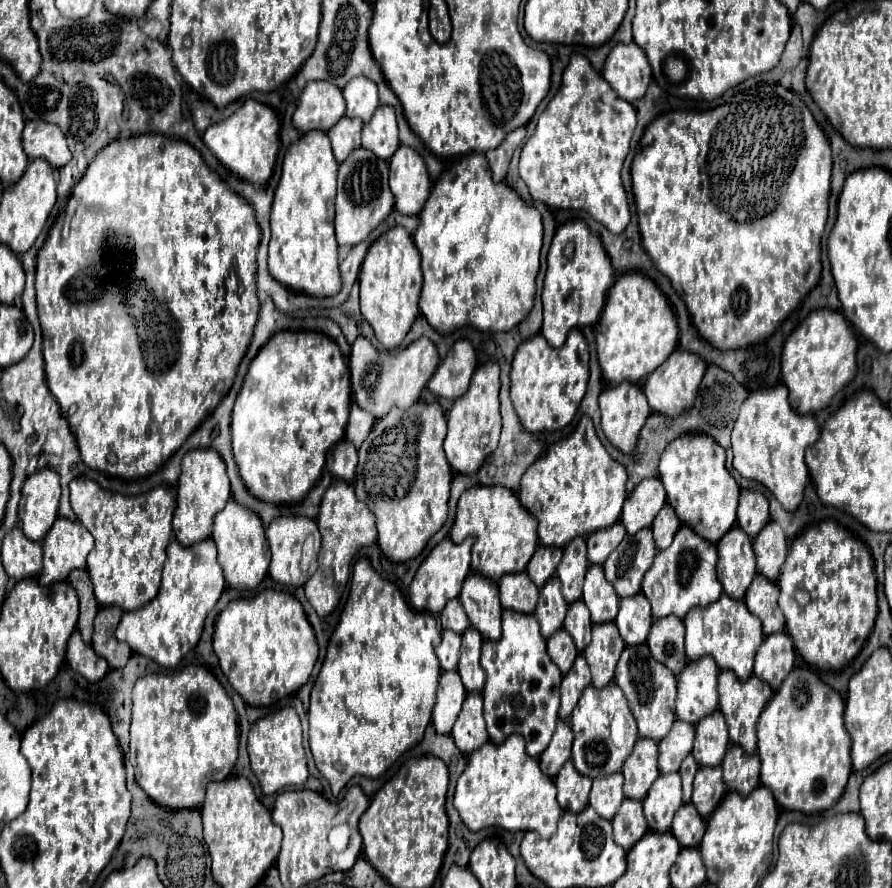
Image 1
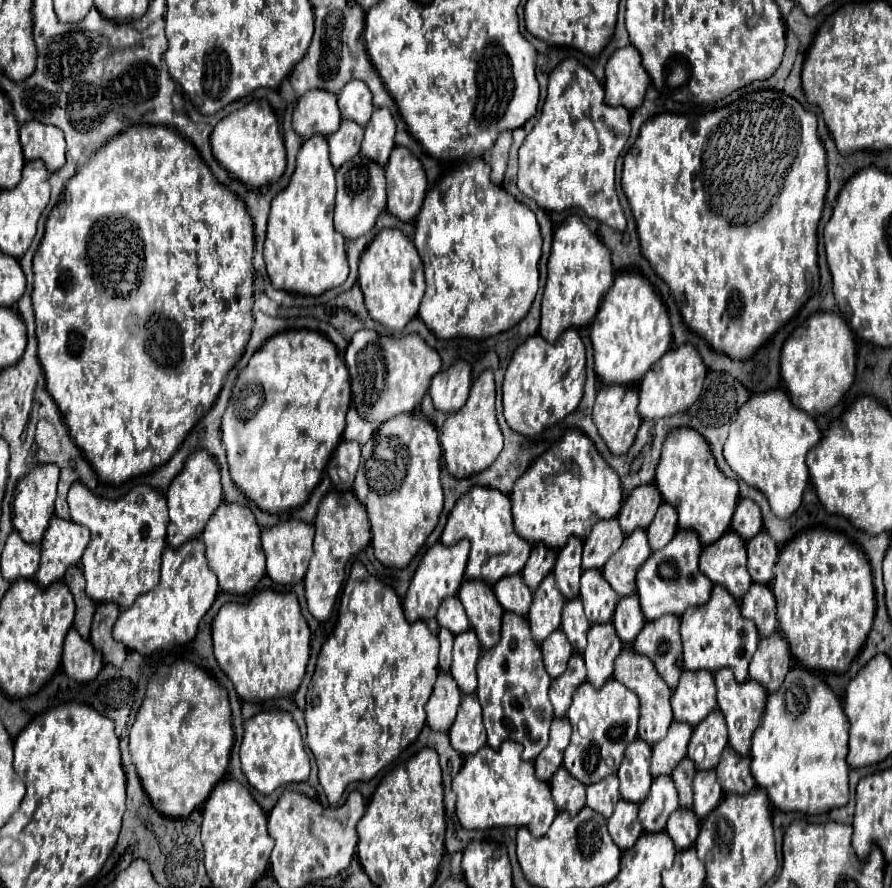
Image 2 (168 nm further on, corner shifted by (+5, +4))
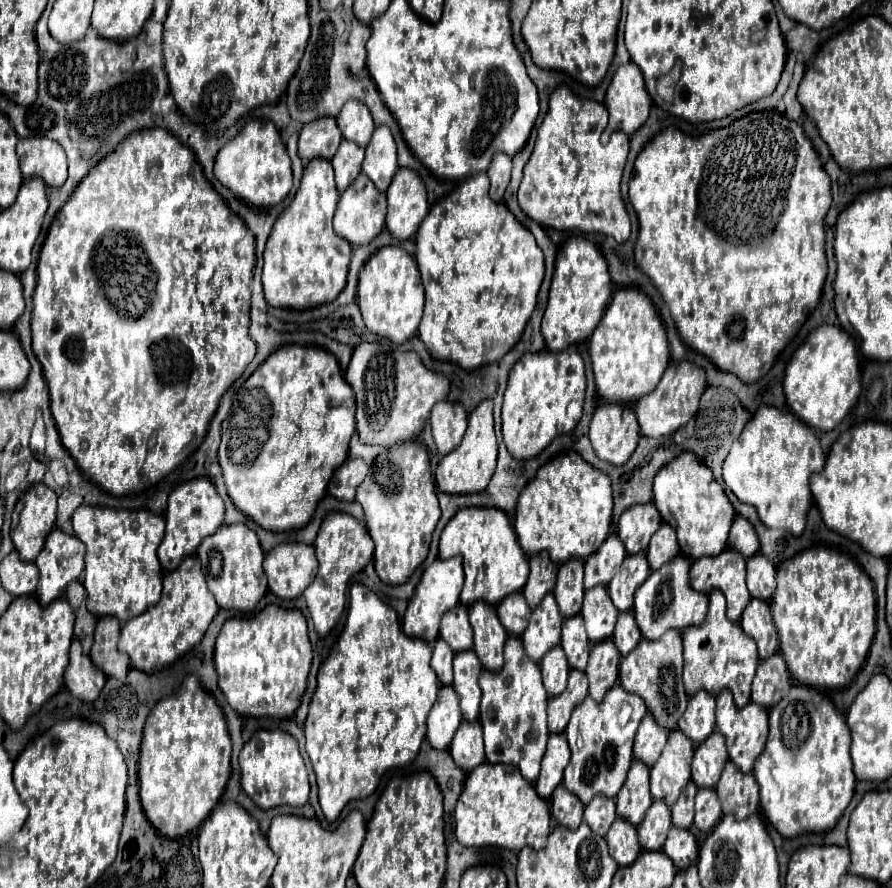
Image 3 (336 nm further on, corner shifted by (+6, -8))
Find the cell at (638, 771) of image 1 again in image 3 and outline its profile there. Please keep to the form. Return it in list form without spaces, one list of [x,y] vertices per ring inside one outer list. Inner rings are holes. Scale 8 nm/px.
[[[634,760],[628,770],[628,778],[626,778],[622,790],[616,796],[618,816],[628,820],[634,826],[638,826],[642,822],[646,810],[652,806],[648,778],[650,778],[648,766],[642,764],[640,760]]]

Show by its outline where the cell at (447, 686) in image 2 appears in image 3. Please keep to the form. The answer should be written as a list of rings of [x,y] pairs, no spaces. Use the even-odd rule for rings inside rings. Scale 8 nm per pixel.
[[[442,686],[438,692],[436,706],[428,714],[428,742],[436,750],[446,750],[452,742],[454,732],[458,730],[462,722],[462,712],[460,712],[460,698],[454,692],[452,686]]]

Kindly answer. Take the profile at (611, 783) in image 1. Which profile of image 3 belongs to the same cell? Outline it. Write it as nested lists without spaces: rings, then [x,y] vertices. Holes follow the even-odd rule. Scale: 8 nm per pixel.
[[[594,796],[592,802],[584,808],[584,820],[598,836],[606,836],[612,822],[616,820],[616,802],[614,798]]]

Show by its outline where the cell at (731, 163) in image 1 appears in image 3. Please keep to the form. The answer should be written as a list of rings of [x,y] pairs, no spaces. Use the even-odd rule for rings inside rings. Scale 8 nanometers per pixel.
[[[770,110],[770,112],[752,112],[736,122],[732,122],[726,128],[708,132],[704,136],[688,136],[680,132],[678,128],[662,130],[644,146],[644,150],[638,154],[634,164],[634,176],[630,180],[630,204],[634,206],[640,222],[640,234],[634,250],[634,262],[636,266],[654,282],[658,292],[662,294],[674,322],[678,328],[678,334],[684,344],[688,344],[692,350],[704,354],[710,358],[722,372],[736,374],[742,382],[756,382],[762,378],[774,364],[776,356],[782,352],[782,348],[794,338],[798,328],[804,324],[804,320],[812,314],[812,310],[818,306],[818,300],[822,296],[822,286],[828,274],[828,262],[826,262],[826,232],[824,232],[824,218],[830,208],[832,196],[830,196],[830,178],[814,152],[810,140],[806,138],[802,126],[798,126],[794,120],[786,118],[784,114]]]

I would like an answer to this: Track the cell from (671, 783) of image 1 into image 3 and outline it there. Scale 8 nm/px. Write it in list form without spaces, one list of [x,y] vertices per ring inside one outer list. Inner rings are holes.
[[[654,802],[646,812],[646,818],[638,826],[642,848],[644,850],[662,850],[662,842],[666,840],[670,826],[672,826],[670,808],[664,802]]]

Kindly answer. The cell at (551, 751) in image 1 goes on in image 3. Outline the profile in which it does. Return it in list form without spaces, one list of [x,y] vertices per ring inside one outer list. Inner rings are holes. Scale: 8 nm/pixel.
[[[552,734],[542,758],[540,776],[536,780],[536,790],[542,798],[550,798],[554,788],[562,782],[562,772],[570,760],[570,748],[564,734]]]

